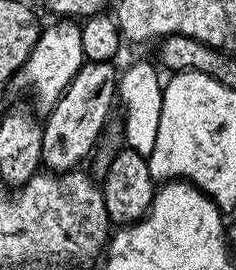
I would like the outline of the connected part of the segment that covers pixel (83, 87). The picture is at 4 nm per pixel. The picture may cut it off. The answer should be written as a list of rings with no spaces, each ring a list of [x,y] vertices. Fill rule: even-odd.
[[[83,62],[82,67],[72,77],[68,89],[54,106],[49,108],[47,119],[42,123],[42,162],[47,171],[72,171],[83,166],[91,158],[98,134],[106,127],[110,106],[115,106],[118,93],[119,72],[114,72],[115,64]]]

